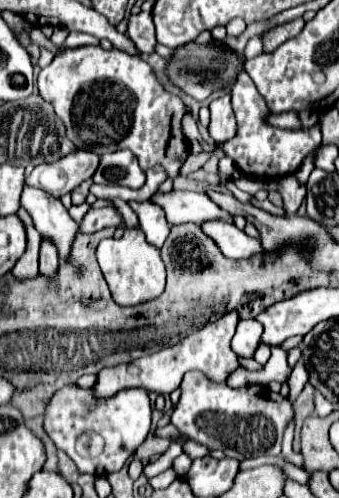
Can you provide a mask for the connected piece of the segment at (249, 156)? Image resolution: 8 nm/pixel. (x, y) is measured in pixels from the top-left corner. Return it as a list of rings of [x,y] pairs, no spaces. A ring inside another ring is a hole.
[[[240,71],[236,85],[232,87],[232,109],[238,121],[238,133],[230,141],[222,143],[222,149],[248,177],[270,181],[274,177],[292,175],[300,167],[302,159],[320,145],[322,135],[318,125],[312,129],[276,129],[266,125],[264,117],[268,115],[268,107],[246,71]]]

